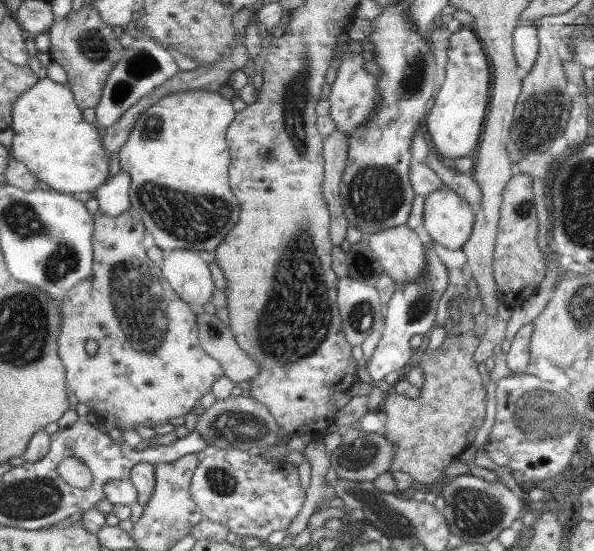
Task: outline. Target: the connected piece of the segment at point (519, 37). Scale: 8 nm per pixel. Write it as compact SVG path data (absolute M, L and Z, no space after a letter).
M536 20L520 22L513 32L512 40L517 75L523 79L531 72L540 48Z

